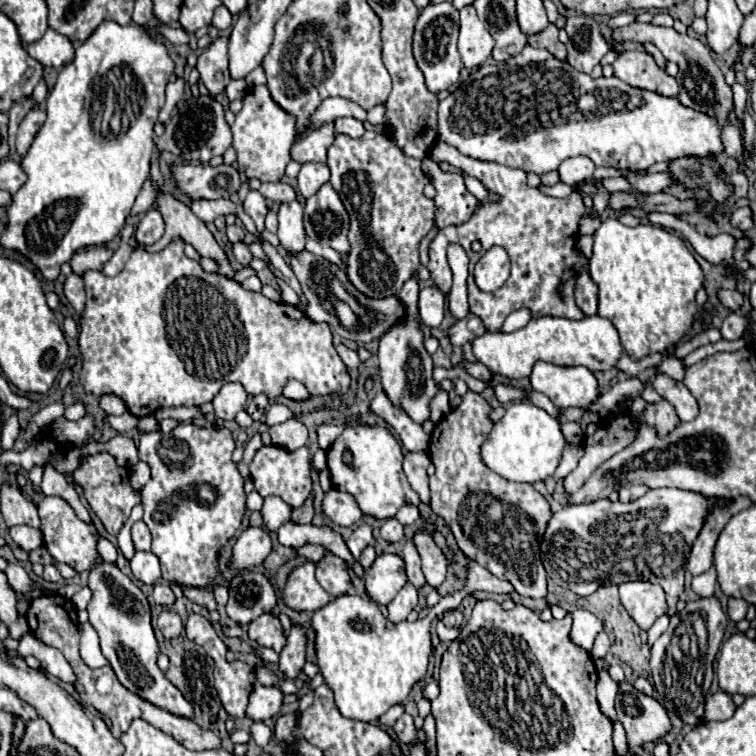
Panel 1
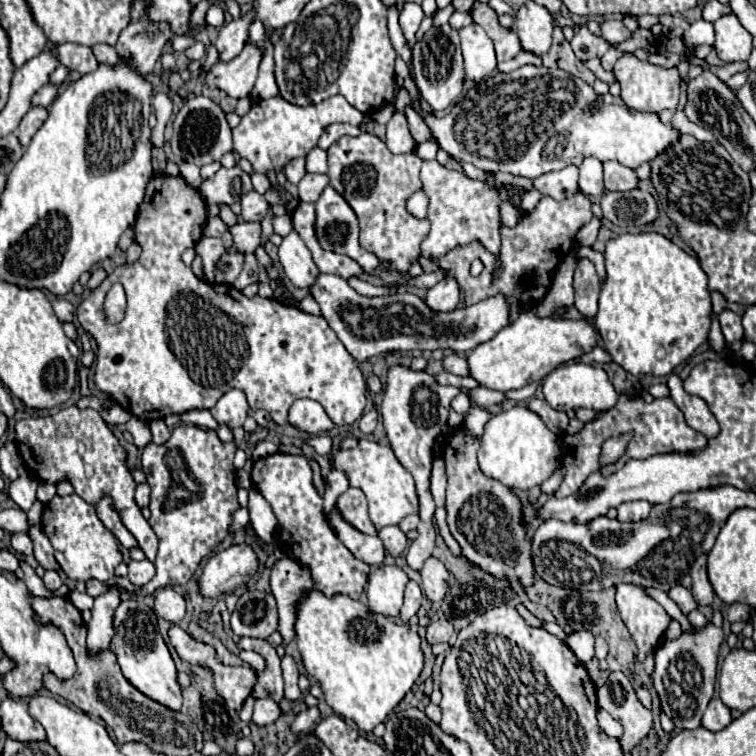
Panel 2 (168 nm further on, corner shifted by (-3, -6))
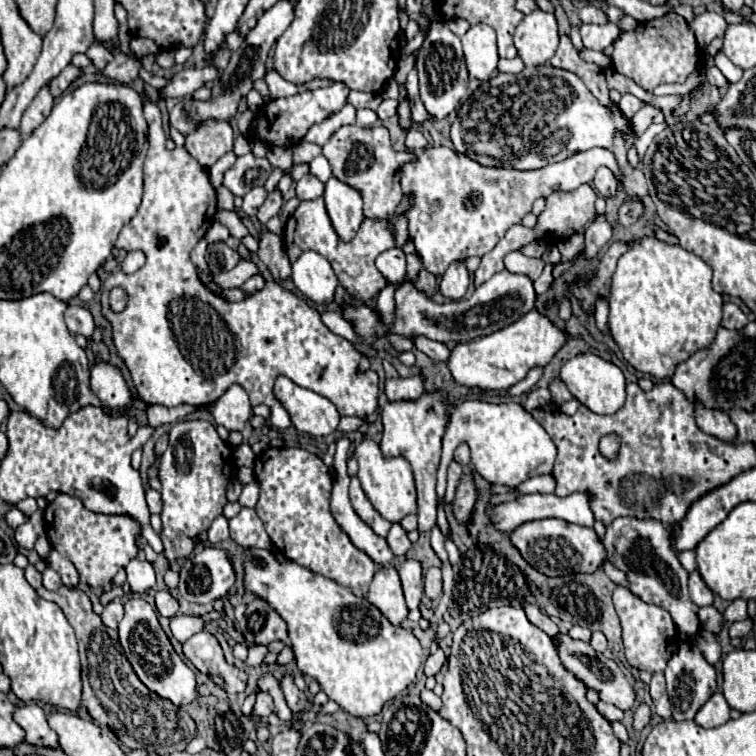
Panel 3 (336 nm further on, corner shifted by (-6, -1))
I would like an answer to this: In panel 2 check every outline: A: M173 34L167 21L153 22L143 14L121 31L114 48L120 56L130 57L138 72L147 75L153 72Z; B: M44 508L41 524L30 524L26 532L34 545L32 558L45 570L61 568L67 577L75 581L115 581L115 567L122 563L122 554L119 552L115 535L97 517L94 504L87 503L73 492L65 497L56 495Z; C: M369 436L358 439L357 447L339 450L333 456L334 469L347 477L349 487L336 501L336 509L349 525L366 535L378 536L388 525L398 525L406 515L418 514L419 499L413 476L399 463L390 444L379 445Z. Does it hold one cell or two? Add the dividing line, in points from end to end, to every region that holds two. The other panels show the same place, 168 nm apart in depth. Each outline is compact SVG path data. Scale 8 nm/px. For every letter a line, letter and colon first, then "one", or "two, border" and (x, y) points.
A: one
B: two, border (40, 524), (53, 549), (54, 559), (60, 567)
C: two, border (349, 486), (358, 488), (365, 496), (370, 523), (377, 531)

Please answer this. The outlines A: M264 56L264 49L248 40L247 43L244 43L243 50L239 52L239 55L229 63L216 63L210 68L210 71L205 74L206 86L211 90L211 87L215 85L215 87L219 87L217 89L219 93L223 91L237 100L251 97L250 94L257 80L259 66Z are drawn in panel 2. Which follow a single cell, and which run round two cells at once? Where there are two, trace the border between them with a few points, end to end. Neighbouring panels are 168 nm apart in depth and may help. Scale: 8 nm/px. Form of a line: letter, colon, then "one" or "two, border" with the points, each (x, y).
A: one

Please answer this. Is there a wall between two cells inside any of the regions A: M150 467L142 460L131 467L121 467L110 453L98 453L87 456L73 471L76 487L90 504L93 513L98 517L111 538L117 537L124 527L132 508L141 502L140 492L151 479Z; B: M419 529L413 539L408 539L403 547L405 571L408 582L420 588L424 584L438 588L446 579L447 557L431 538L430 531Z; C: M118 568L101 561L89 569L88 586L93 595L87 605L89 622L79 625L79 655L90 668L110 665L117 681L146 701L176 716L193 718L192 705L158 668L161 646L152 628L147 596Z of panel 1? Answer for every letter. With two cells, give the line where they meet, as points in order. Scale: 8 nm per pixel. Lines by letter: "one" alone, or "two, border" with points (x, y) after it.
A: two, border (130, 469), (130, 484), (138, 492)
B: two, border (413, 539), (412, 542), (420, 558), (421, 573), (426, 582)
C: two, border (89, 621), (98, 635), (101, 653), (109, 664)

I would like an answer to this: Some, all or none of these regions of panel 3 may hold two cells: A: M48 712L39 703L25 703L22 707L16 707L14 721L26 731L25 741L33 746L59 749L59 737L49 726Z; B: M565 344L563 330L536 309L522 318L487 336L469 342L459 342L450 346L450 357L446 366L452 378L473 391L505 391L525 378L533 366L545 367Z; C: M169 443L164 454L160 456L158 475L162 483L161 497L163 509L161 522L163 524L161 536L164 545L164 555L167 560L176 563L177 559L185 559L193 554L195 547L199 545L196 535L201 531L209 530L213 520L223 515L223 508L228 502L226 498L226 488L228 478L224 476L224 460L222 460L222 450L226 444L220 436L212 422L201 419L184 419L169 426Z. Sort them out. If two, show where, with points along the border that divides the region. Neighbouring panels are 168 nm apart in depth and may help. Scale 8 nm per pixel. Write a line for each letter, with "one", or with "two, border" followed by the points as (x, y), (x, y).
A: one
B: one
C: one

